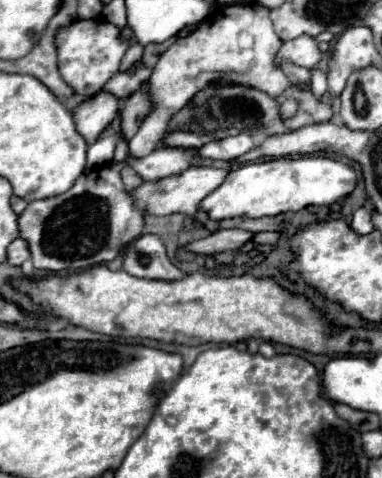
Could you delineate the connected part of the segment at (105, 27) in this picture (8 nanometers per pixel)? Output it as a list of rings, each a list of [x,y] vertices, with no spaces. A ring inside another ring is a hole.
[[[77,20],[73,22],[69,28],[63,28],[57,34],[57,66],[59,66],[59,74],[61,78],[81,96],[91,98],[97,92],[101,92],[101,88],[105,86],[105,82],[119,72],[119,64],[123,54],[127,52],[129,42],[119,38],[119,28],[105,22],[105,20]]]

